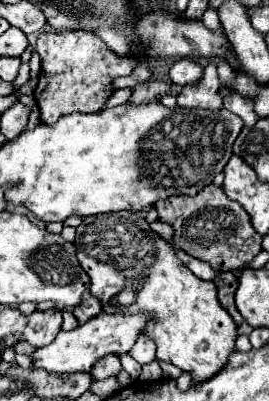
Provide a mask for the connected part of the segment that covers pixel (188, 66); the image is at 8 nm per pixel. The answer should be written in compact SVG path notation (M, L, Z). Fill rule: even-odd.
M188 57L176 61L170 67L170 79L180 87L198 83L202 79L202 73L204 73L204 67L200 63L196 63L194 59L188 59Z

